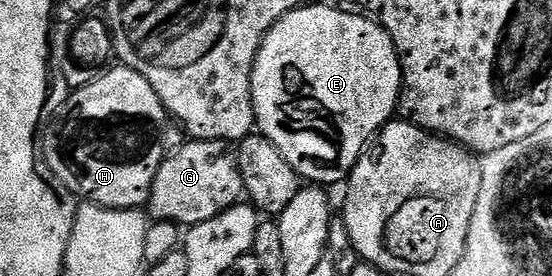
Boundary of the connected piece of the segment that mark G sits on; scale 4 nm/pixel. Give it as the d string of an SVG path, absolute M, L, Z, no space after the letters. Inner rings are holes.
M189 139L179 150L165 155L148 195L147 215L156 222L191 226L241 203L245 195L242 174L235 155L224 148L227 147L222 140Z

